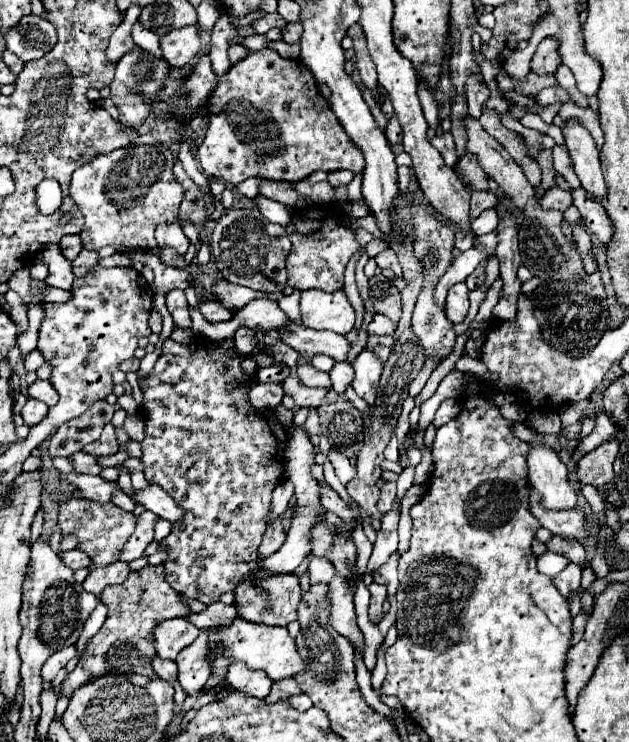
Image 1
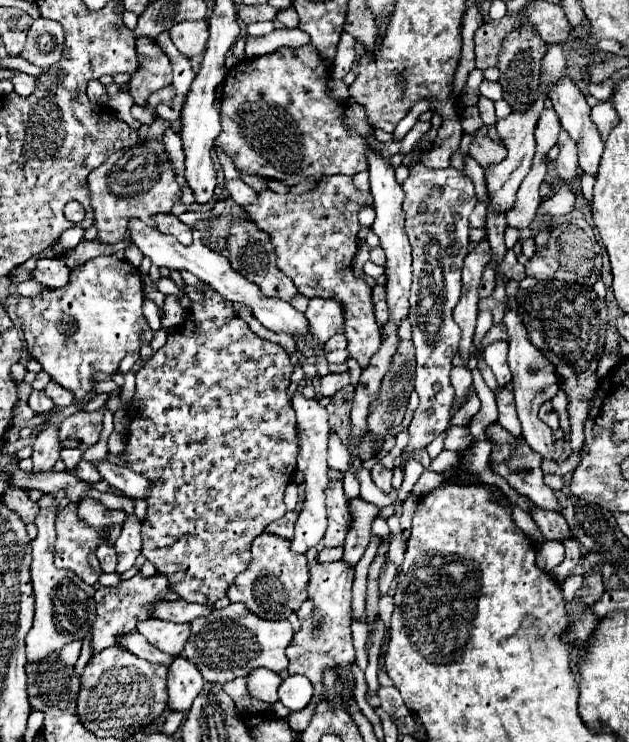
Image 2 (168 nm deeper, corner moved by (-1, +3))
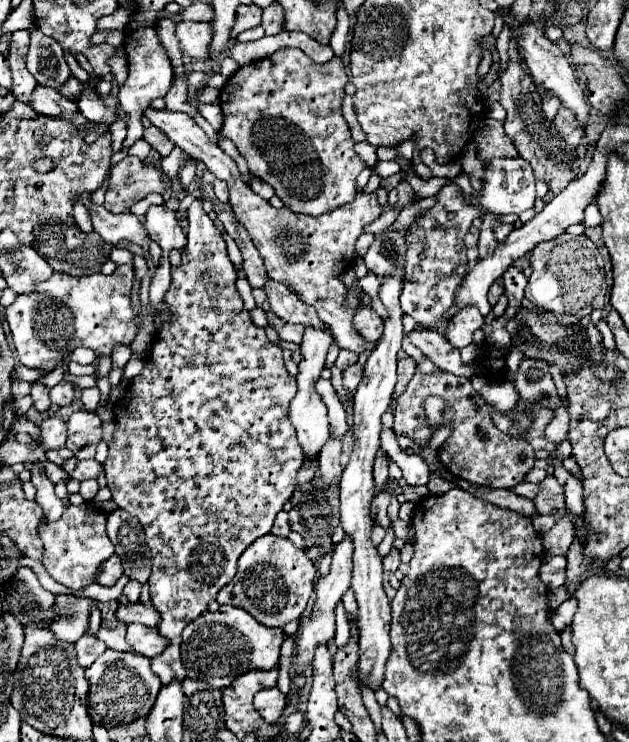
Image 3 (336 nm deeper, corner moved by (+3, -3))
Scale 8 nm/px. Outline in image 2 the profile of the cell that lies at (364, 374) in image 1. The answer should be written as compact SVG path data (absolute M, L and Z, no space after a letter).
M327 176L323 178L313 190L295 196L295 194L275 194L269 188L259 192L257 202L243 206L243 210L249 214L249 220L257 224L259 230L267 232L271 236L271 242L275 246L275 254L277 254L277 268L283 270L283 274L287 274L293 284L297 286L297 290L307 296L307 298L335 298L339 302L343 302L343 310L345 310L345 328L343 334L347 338L347 350L349 354L359 362L361 368L369 366L371 356L379 350L381 346L381 334L379 334L379 326L375 322L373 316L373 304L371 304L371 286L365 280L359 280L353 276L351 270L351 262L353 256L357 252L357 232L359 232L359 210L367 204L365 200L369 200L369 192L361 192L353 186L353 180L349 176Z

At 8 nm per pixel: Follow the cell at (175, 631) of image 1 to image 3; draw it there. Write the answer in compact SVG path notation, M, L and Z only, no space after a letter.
M129 624L127 626L127 640L135 648L137 654L143 654L147 658L159 656L171 642L159 634L157 628L141 626L141 624Z

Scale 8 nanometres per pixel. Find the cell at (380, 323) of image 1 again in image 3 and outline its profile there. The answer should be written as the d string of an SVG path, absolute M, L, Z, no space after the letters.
M411 330L409 342L417 346L433 364L437 364L443 372L455 374L455 376L473 376L473 368L469 364L461 362L459 350L453 348L445 338L437 336L437 332L429 330Z

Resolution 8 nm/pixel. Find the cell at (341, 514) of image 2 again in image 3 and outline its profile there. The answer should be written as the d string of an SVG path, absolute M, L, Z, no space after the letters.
M329 438L329 442L325 444L319 456L319 478L323 480L327 490L339 486L339 480L341 480L343 468L339 464L339 454L341 454L341 438L339 440Z

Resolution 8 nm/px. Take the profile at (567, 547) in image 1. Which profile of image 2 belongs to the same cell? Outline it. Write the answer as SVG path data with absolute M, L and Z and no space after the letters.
M535 506L535 510L531 510L531 516L533 516L533 520L537 522L537 526L541 528L541 532L547 540L565 540L565 538L571 536L569 526L559 512L541 510L541 508Z

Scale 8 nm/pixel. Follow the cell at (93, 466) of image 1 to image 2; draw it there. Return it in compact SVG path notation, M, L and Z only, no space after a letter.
M63 448L63 450L61 450L61 460L63 460L63 464L67 466L67 470L73 470L73 468L79 464L79 460L81 460L81 450Z

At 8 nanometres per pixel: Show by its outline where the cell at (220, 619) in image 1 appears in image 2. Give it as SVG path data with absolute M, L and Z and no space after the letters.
M173 600L173 602L157 602L157 606L153 606L151 616L159 618L159 620L167 620L167 622L191 622L193 618L201 616L201 614L209 614L213 610L213 606L201 606L201 604L187 604L183 600Z

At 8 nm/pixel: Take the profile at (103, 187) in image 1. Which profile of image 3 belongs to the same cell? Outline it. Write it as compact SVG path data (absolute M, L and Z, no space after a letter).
M125 156L109 172L109 186L105 192L105 208L113 214L129 212L129 208L147 194L163 194L165 178L159 166L147 164L137 156Z

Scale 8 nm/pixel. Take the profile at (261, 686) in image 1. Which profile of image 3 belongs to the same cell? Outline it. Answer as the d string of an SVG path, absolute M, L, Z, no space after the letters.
M277 686L265 688L255 694L253 704L265 722L275 724L281 718L281 714L285 712L285 694Z

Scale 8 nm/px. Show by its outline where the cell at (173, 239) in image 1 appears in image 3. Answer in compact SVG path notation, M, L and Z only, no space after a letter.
M151 206L145 214L145 228L151 240L161 246L163 256L167 256L173 248L183 248L187 244L187 236L179 224L179 218L169 208Z

